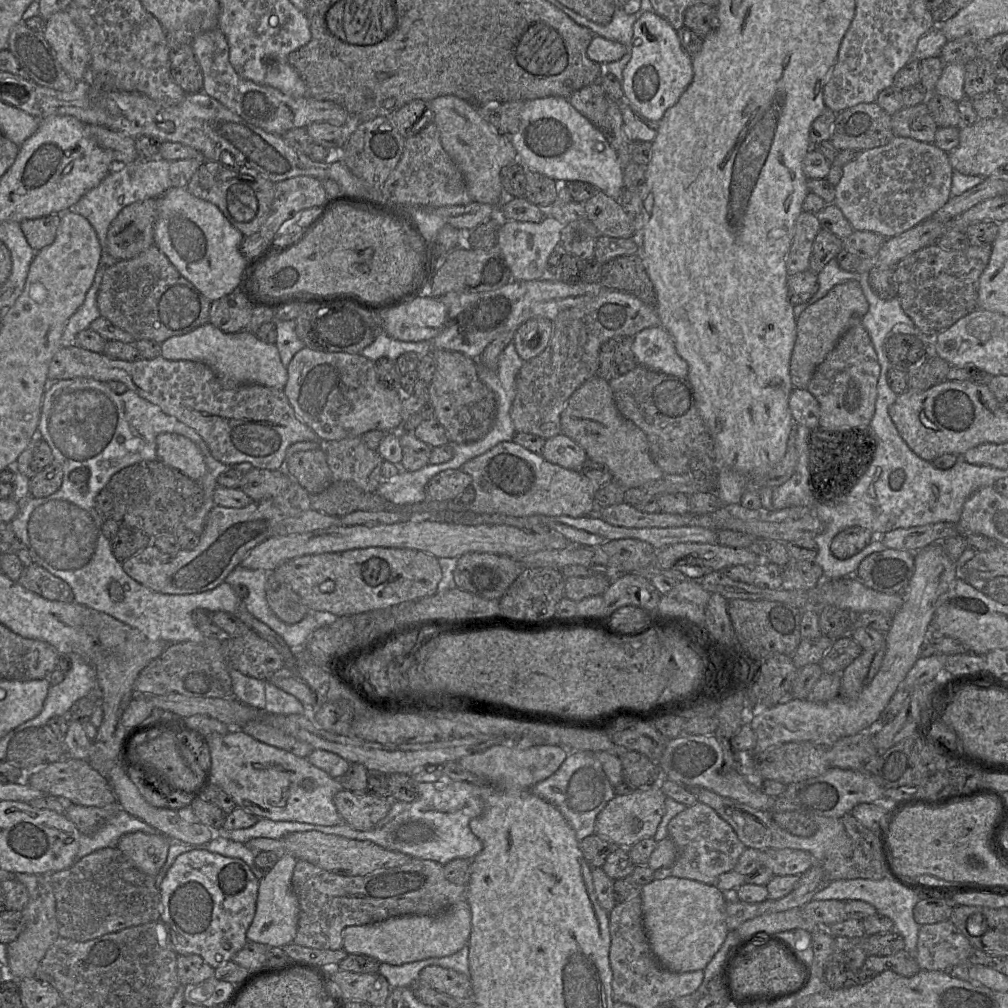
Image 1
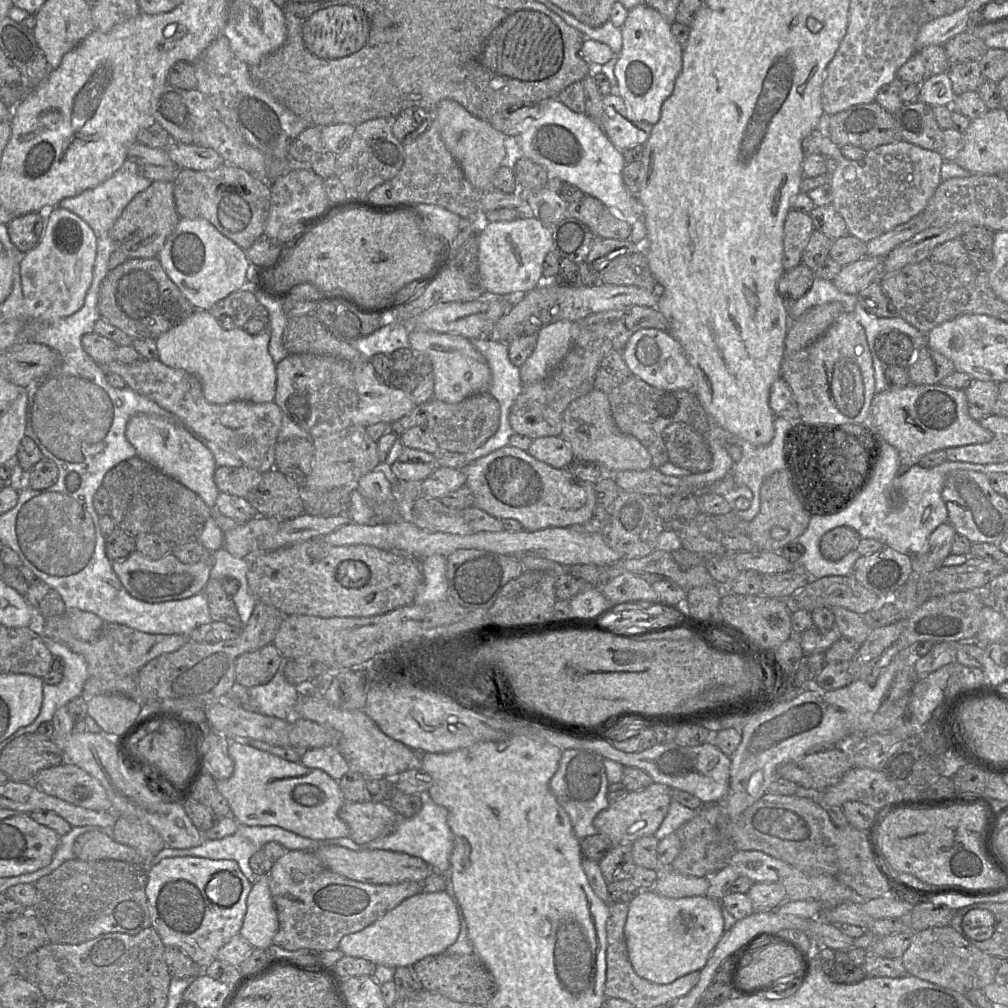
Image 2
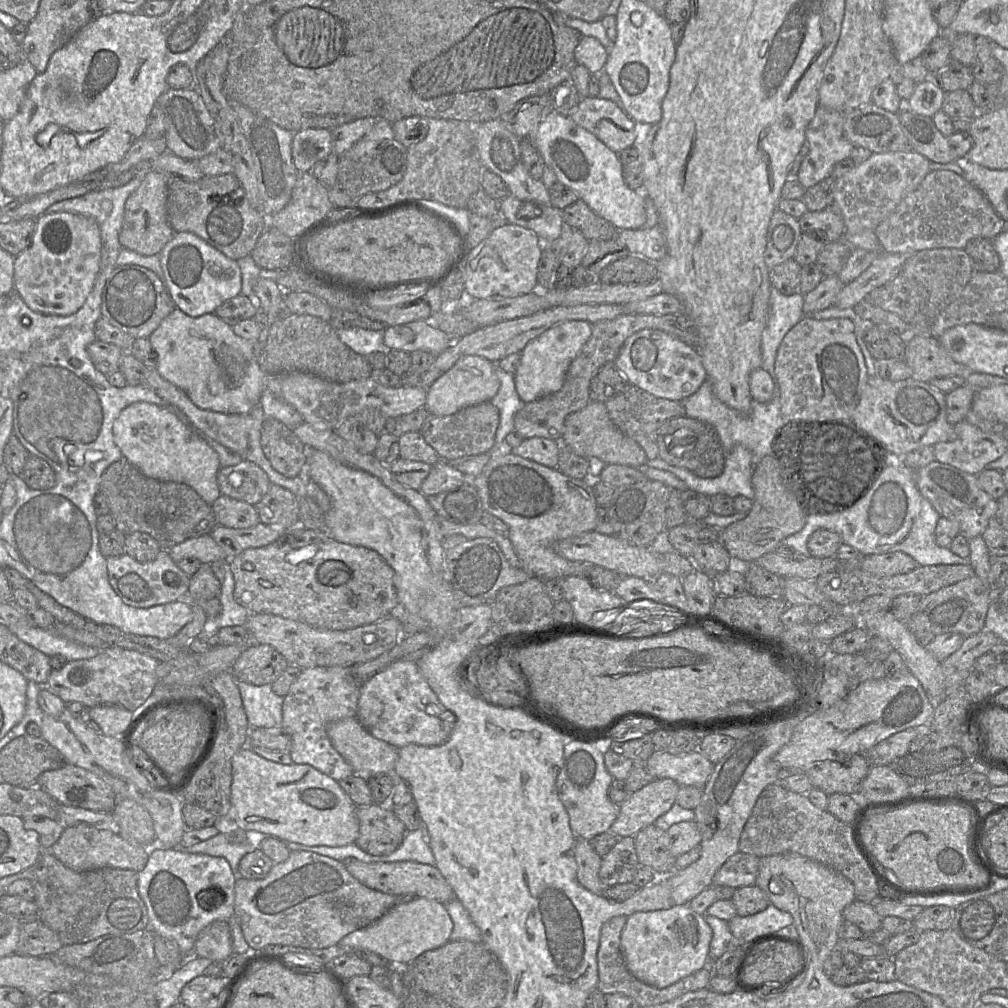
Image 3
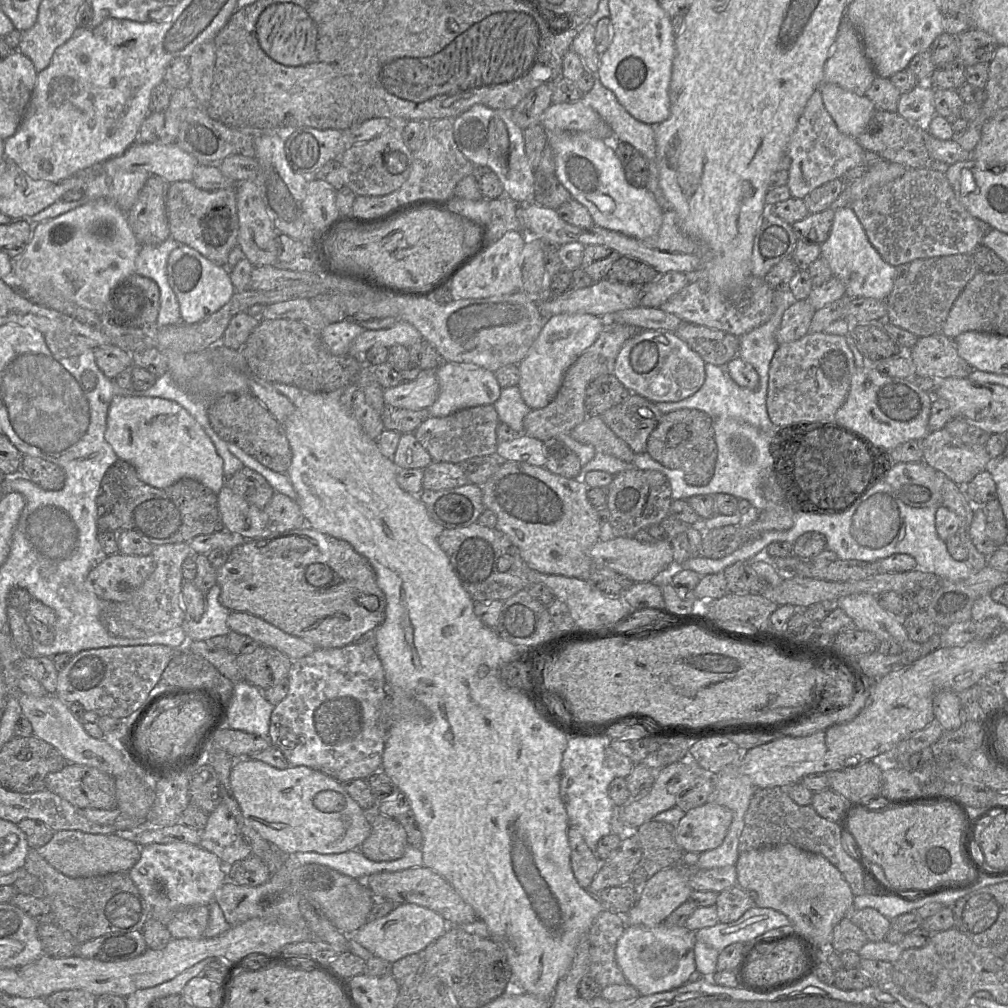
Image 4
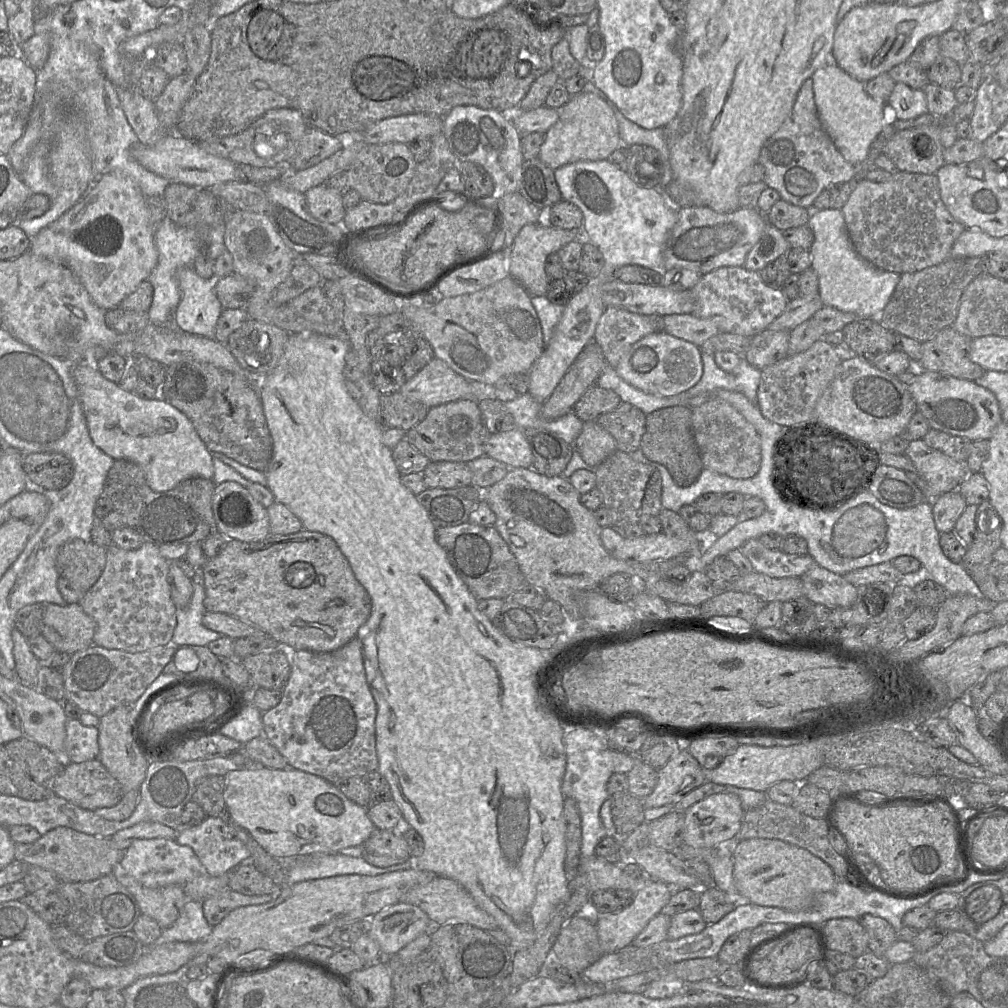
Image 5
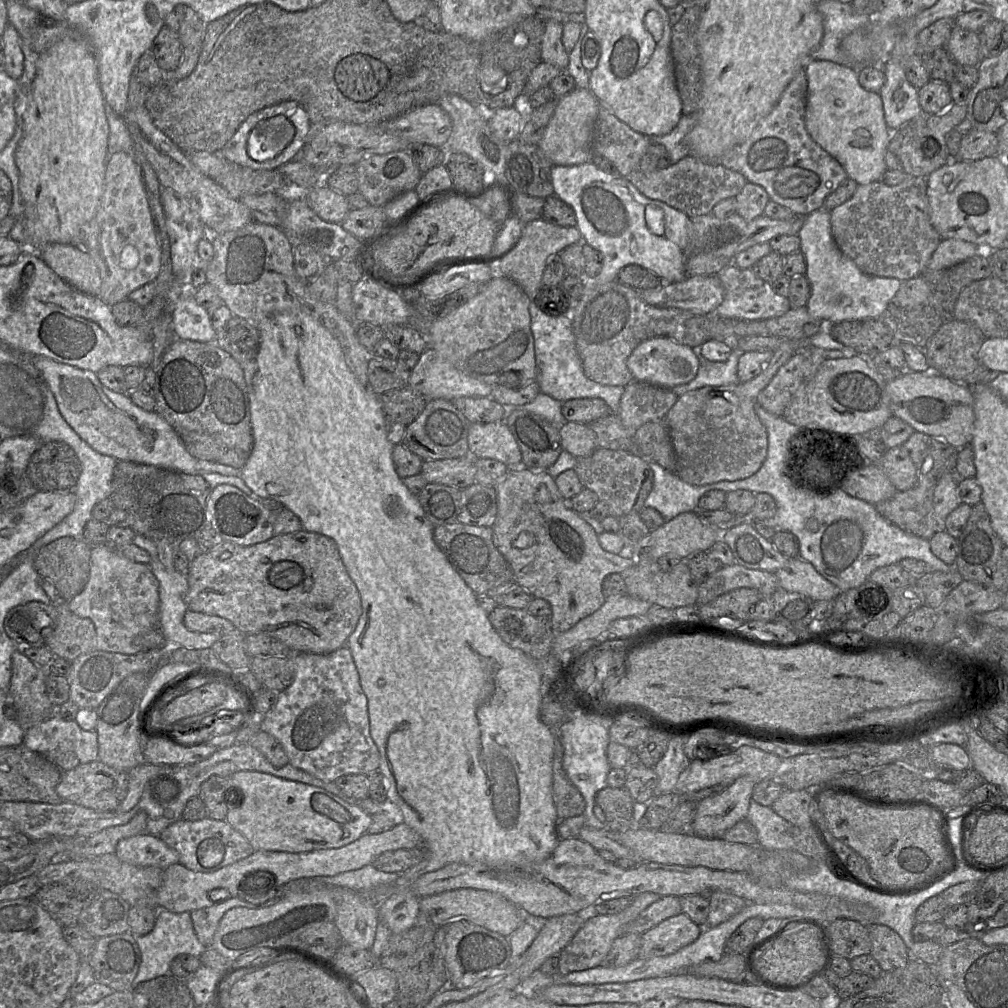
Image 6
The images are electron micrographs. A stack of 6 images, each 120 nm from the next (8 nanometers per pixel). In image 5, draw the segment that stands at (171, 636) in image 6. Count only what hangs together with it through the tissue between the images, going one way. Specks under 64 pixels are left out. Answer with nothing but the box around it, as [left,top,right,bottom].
[171,582,223,646]

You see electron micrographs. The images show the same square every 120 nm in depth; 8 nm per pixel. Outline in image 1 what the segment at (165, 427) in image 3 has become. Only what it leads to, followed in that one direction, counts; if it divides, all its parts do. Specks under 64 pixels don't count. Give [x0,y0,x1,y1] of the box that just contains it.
[156,433,206,482]

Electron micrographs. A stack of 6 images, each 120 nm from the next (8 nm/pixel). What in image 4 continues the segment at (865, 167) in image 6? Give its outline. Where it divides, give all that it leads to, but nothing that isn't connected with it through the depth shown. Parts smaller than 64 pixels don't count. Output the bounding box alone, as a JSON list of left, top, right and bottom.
[819,82,876,139]

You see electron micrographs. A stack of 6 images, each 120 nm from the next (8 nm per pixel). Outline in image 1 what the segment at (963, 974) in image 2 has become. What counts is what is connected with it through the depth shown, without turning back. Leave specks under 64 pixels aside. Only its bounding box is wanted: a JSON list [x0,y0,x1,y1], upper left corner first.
[916,920,973,974]

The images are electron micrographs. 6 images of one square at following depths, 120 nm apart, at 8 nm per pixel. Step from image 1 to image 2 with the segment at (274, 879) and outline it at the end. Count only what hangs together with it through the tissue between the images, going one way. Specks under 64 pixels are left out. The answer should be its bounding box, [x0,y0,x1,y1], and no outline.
[240,874,279,949]

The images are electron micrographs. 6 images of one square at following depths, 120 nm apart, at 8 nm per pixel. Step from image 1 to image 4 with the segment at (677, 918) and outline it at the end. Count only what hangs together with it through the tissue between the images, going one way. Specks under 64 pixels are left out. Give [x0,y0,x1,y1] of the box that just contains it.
[615,926,697,996]

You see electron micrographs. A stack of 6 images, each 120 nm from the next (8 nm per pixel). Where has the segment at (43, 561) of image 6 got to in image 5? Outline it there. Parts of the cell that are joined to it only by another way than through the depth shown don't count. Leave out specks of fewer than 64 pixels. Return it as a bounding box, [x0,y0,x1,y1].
[55,539,106,597]

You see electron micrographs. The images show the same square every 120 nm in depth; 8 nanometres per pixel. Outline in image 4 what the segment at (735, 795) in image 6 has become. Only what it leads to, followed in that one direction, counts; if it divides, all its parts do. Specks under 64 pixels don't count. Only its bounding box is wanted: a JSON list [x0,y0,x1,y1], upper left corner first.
[674,802,733,853]

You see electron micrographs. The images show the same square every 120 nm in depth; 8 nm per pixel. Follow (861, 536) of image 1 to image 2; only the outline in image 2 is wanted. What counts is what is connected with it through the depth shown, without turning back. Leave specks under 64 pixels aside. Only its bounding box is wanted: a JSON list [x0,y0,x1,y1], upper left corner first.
[820,526,861,561]

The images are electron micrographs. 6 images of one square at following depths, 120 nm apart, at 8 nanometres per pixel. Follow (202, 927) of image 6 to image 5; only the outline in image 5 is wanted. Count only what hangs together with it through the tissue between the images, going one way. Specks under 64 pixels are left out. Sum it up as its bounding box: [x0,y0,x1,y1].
[203,887,280,927]

